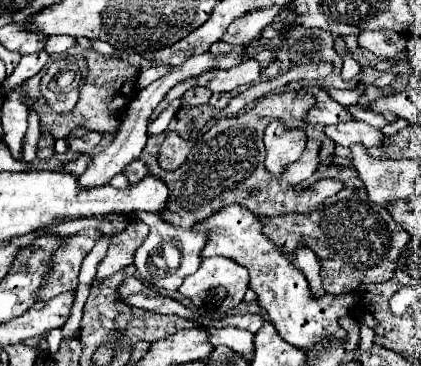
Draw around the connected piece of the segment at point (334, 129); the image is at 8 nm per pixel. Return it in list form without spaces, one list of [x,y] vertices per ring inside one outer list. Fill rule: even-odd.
[[[358,120],[326,126],[324,132],[330,140],[334,140],[340,146],[362,144],[366,150],[378,148],[378,144],[382,144],[382,138],[386,138],[386,136],[382,136],[380,128],[374,128],[374,126],[370,126],[366,122],[358,122]]]

